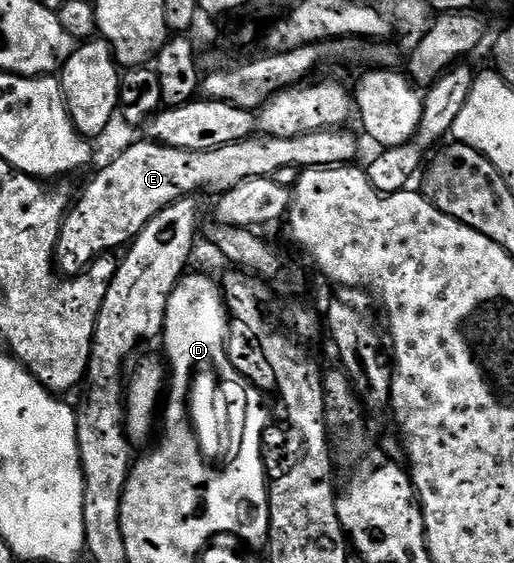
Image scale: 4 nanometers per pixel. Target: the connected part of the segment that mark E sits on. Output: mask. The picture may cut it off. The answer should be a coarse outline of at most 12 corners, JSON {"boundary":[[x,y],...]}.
{"boundary":[[343,128],[256,134],[198,152],[140,139],[64,217],[77,276],[161,210],[282,168],[347,166]]}

